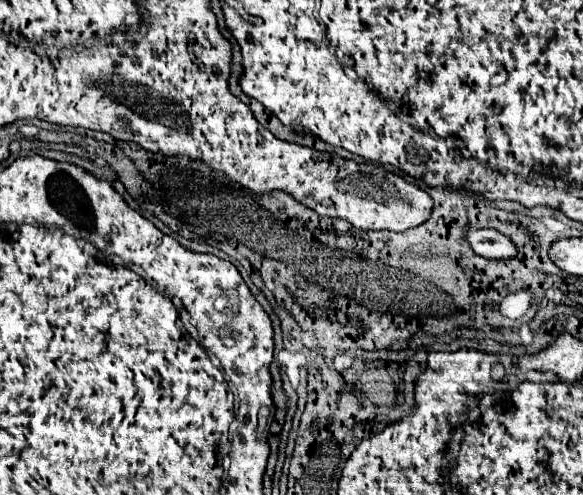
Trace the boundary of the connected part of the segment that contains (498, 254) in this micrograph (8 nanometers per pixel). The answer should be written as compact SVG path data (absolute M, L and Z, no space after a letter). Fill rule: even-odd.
M481 228L469 232L471 248L477 256L487 260L511 260L517 256L517 246L513 240L493 228Z

